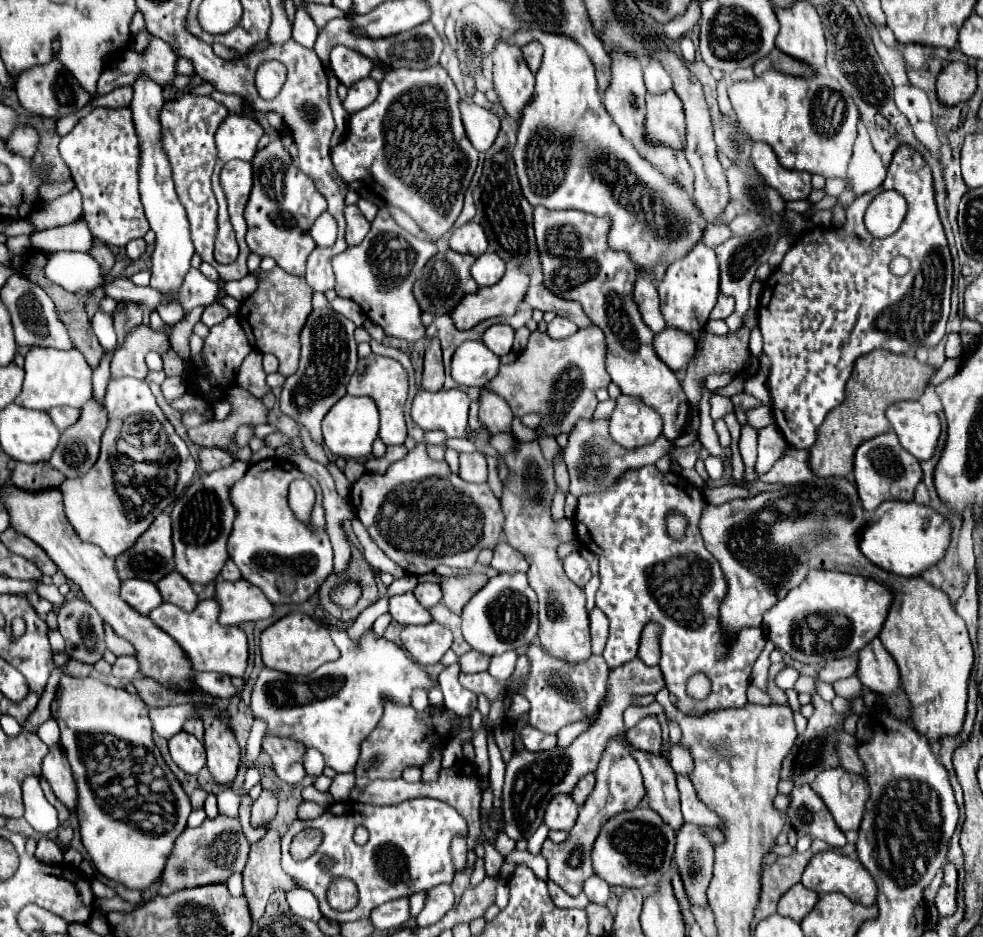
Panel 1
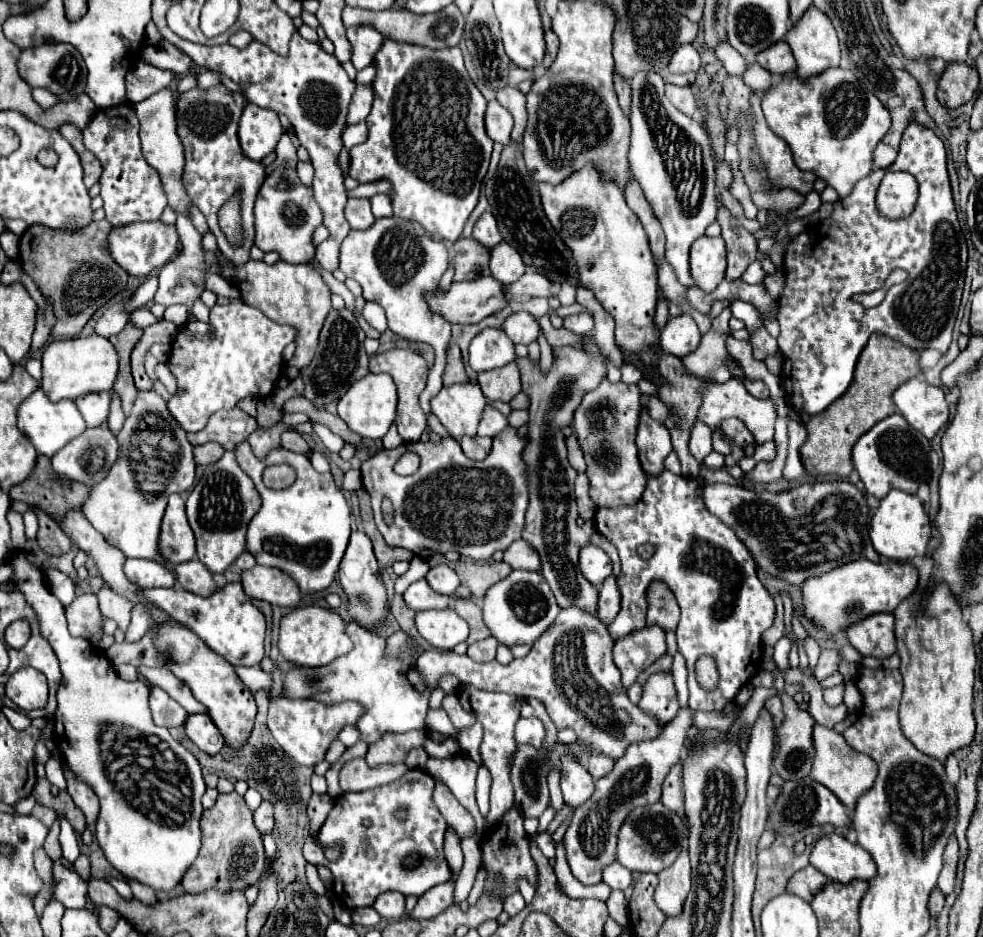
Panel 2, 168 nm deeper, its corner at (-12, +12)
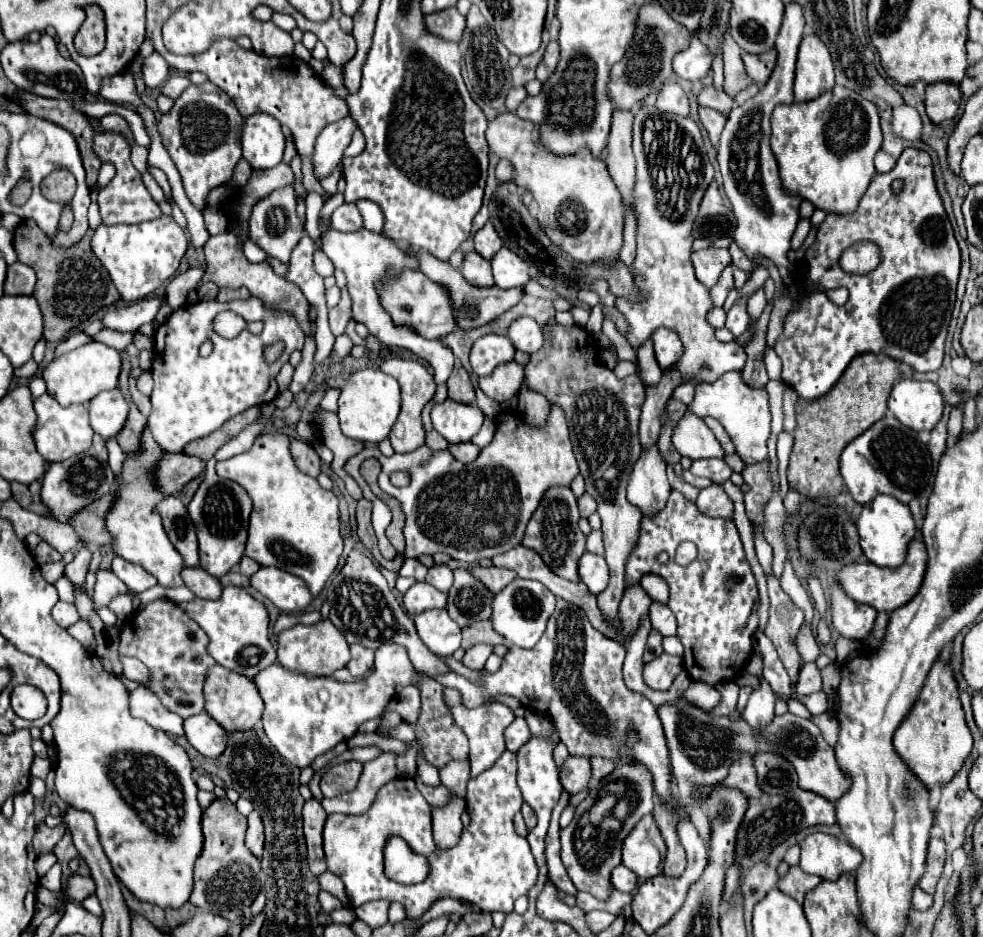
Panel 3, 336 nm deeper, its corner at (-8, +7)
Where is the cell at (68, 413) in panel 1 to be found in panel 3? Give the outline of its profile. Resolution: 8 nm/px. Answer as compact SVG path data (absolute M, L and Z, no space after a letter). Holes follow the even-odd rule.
M120 389L104 391L88 403L88 413L94 433L110 439L116 437L116 433L122 429L128 415L128 403L124 401Z

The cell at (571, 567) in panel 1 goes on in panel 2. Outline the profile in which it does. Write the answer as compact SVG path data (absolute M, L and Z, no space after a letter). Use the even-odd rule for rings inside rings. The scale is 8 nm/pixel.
M586 544L580 550L580 570L584 578L590 580L590 584L600 588L602 582L612 574L612 562L602 548Z

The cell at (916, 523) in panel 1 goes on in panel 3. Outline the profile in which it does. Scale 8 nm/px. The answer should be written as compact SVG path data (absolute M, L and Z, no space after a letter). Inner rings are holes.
M878 495L872 503L864 505L860 517L856 519L858 535L860 535L860 547L870 563L878 567L898 567L904 563L908 555L908 545L916 535L916 523L910 513L910 507L896 501L894 497Z

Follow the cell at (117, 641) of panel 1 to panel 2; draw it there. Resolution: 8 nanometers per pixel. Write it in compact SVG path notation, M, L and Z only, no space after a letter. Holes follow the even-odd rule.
M104 586L98 592L98 602L100 602L100 612L104 614L104 618L116 620L122 630L128 628L130 610L132 610L132 602L128 598L124 598L122 594L116 594L112 588Z

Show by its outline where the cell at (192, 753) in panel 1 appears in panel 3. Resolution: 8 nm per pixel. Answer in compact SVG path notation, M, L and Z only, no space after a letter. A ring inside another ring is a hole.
M206 711L184 719L184 731L188 743L204 757L218 757L226 747L224 729Z

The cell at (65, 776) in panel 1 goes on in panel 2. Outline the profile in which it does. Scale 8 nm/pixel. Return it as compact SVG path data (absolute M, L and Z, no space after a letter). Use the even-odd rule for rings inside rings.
M66 770L66 780L68 780L68 794L72 796L74 804L84 812L86 822L88 824L96 822L100 806L98 806L98 798L94 796L94 792L88 788L88 784L80 784L80 780L76 780L68 770Z

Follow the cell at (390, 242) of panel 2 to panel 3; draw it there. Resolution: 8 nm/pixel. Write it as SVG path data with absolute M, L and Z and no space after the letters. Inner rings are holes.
M330 229L326 237L322 237L322 251L328 255L328 259L334 263L336 269L344 271L346 281L348 281L348 293L352 297L352 315L356 321L364 323L374 337L378 337L386 345L396 345L396 347L406 347L418 357L426 359L432 369L434 369L434 381L436 385L446 383L446 379L452 373L454 367L454 355L452 349L448 349L446 343L440 339L424 339L418 337L414 329L408 329L404 325L396 325L388 313L384 313L384 307L380 305L380 297L376 291L378 283L384 283L388 279L398 277L404 269L420 271L420 265L408 257L408 251L402 249L396 241L390 237L382 237L382 233L368 233L368 229L358 229L352 233L340 233L336 229Z

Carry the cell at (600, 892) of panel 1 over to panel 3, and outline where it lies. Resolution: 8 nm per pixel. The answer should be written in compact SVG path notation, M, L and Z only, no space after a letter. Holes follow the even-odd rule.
M618 865L616 869L612 869L610 881L612 881L612 887L616 891L622 891L622 893L632 893L636 889L636 885L638 885L636 873L632 873L630 869L626 869L624 865Z

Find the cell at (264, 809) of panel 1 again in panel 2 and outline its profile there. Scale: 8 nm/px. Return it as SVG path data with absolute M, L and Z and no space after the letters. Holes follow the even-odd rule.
M264 800L256 810L254 810L254 824L260 830L260 834L272 834L274 830L274 816L272 816L272 804Z

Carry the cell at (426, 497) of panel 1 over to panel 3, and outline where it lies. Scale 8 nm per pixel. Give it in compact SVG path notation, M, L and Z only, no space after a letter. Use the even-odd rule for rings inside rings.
M552 405L552 411L548 415L548 423L540 429L526 425L520 417L514 413L500 413L498 415L498 427L496 435L490 445L486 445L480 453L480 457L474 463L460 463L456 461L448 449L444 451L430 451L426 445L422 445L416 451L410 453L394 453L392 457L384 457L376 447L364 449L358 455L354 455L346 463L346 471L358 481L358 485L364 491L364 497L372 503L372 525L378 537L378 547L380 553L386 559L394 559L396 551L386 539L382 531L382 523L388 523L390 511L388 507L370 491L368 483L364 481L360 473L360 465L364 459L376 457L382 463L382 473L380 473L380 487L384 493L396 497L402 503L402 511L406 513L406 525L404 525L404 537L406 537L406 557L420 557L420 555L434 555L434 553L448 553L452 559L464 561L464 563L478 563L484 557L494 557L498 553L510 551L512 547L520 545L526 523L530 521L532 513L536 511L544 491L552 485L570 485L572 479L578 475L578 463L572 453L572 443L568 435L568 425L564 419L564 413L558 405ZM392 471L410 471L412 481L408 487L394 487L388 479Z

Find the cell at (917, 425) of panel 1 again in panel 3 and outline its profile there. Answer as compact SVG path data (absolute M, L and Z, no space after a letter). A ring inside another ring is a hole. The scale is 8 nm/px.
M900 379L888 399L888 409L914 431L932 431L942 417L940 389L930 381Z

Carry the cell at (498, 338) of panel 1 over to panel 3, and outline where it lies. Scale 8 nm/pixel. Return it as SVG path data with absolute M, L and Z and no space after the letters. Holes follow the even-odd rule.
M520 317L508 327L508 339L524 353L534 353L542 347L542 327L532 317Z

